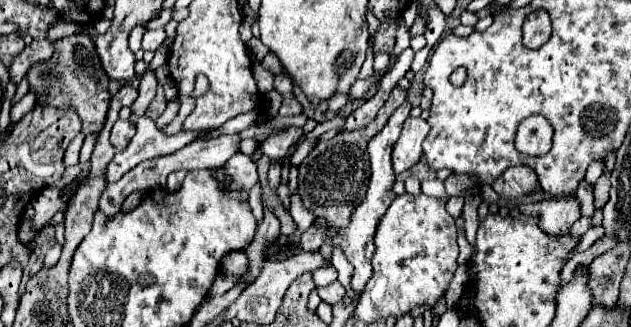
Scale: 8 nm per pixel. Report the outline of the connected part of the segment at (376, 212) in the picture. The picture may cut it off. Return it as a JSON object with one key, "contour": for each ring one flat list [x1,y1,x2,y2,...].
{"contour":[[404,102,388,120,388,124,368,142,368,154,370,154,370,162,372,162,372,178,370,178,370,186,368,186,368,192,364,196,364,200,358,204,358,208,354,210,352,214,352,220,346,228,342,230,330,230,326,228,326,224,322,224,322,220,316,220,310,228,310,232,304,232,302,236,302,250,318,250,322,246,322,240,324,236,332,236,334,238,334,244,342,244,344,248,344,254,348,258,348,262,354,266,354,276,352,276,352,290,356,294,362,294,368,280,372,278,372,254,374,254,374,232,376,232,376,226,378,226,378,220,382,218,382,214,386,212,386,208,390,206,390,202,396,198,396,194,392,192,392,186,394,186,394,170,392,170,392,162,390,162,390,154,392,154,392,148,400,136,400,128,402,128,402,122,408,118,410,114,410,104]]}

